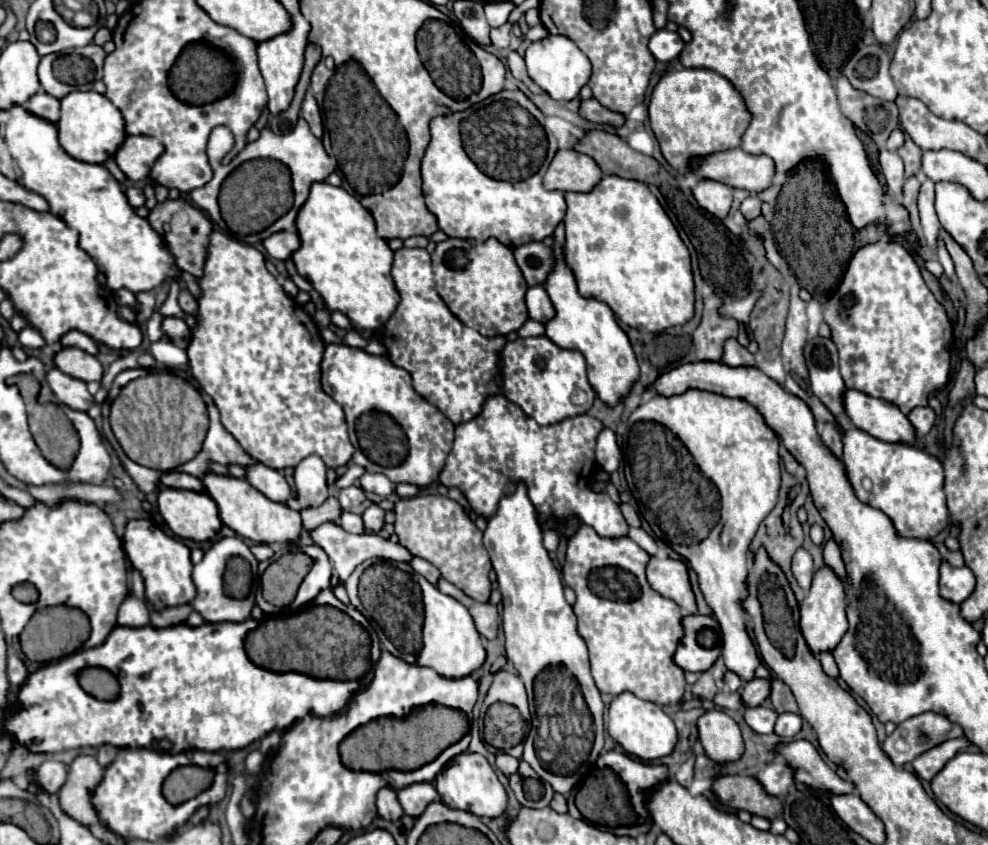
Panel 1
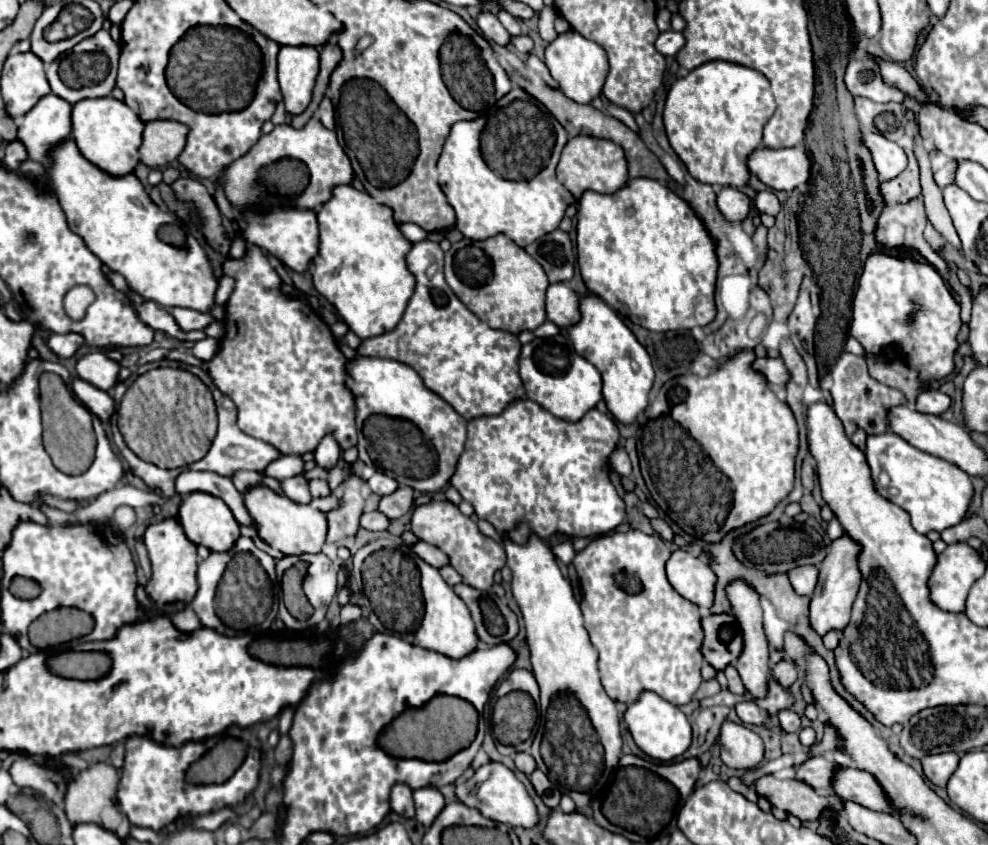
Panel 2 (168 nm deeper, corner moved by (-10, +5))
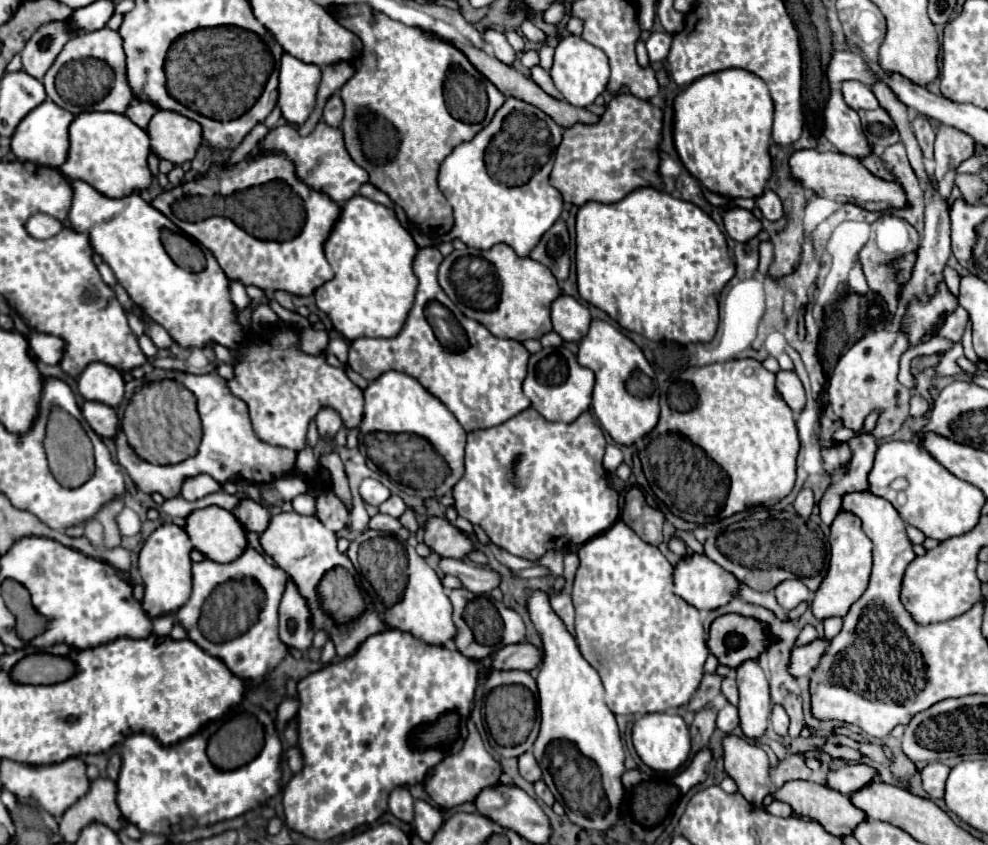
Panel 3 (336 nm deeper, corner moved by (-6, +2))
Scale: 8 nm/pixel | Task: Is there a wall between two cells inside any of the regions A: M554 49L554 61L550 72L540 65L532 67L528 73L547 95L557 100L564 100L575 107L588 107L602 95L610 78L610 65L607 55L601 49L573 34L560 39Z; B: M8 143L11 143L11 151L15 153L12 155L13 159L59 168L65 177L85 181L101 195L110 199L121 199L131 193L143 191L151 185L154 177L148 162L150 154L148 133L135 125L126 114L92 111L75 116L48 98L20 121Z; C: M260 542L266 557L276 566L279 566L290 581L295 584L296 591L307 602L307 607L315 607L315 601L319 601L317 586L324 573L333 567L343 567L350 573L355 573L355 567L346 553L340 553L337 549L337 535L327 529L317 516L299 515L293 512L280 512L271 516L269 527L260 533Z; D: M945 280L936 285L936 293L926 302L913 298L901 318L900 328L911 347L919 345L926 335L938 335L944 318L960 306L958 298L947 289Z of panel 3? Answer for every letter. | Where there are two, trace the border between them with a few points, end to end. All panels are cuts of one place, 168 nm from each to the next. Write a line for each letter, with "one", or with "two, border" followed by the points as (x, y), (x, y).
A: two, border (550, 72), (552, 83), (564, 99)
B: two, border (75, 116), (68, 127), (69, 147), (67, 158), (57, 167)
C: one
D: one

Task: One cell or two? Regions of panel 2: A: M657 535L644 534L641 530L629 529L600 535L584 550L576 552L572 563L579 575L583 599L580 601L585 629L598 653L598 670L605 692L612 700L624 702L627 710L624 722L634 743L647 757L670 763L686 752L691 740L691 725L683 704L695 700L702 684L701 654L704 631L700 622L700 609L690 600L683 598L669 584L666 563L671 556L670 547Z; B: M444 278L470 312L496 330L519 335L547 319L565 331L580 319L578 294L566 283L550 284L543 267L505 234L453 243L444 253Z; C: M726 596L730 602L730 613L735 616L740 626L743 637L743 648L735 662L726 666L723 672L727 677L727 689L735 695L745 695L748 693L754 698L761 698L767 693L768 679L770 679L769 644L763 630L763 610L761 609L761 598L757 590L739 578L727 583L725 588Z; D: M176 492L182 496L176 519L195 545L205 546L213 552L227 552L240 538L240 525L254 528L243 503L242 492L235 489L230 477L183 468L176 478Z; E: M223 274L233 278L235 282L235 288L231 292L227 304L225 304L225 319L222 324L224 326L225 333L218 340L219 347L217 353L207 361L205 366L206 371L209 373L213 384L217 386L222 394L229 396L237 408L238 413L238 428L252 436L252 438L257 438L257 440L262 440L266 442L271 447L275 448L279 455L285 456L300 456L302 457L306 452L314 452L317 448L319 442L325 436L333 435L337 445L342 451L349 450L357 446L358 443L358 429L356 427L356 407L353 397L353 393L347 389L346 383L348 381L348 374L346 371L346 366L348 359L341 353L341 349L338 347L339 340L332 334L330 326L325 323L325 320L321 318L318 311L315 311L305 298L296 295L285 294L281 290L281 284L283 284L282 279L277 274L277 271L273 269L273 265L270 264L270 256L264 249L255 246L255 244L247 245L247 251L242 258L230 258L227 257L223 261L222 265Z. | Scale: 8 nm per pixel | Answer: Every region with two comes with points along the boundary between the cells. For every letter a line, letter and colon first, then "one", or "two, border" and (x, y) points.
A: two, border (627, 705), (642, 691), (649, 690), (654, 691), (664, 699), (682, 708)
B: two, border (550, 285), (545, 291), (546, 318)
C: two, border (732, 664), (740, 678), (747, 692)
D: two, border (182, 497), (191, 491), (205, 491), (216, 495), (228, 507), (239, 525)
E: one

